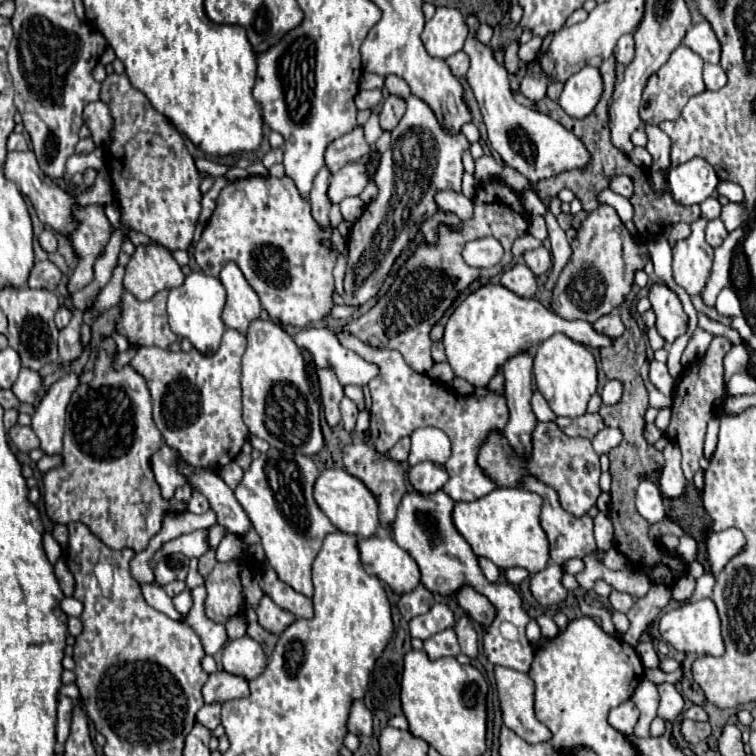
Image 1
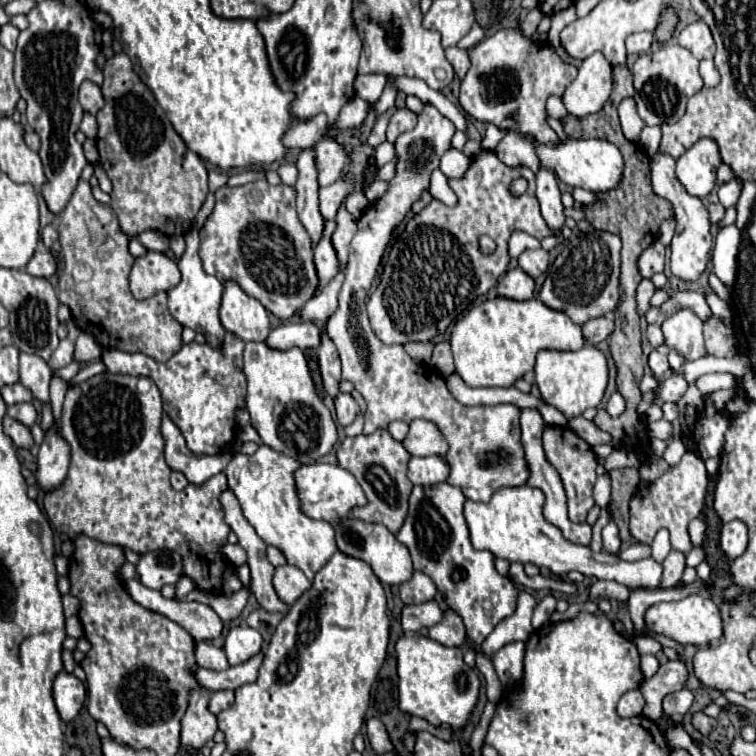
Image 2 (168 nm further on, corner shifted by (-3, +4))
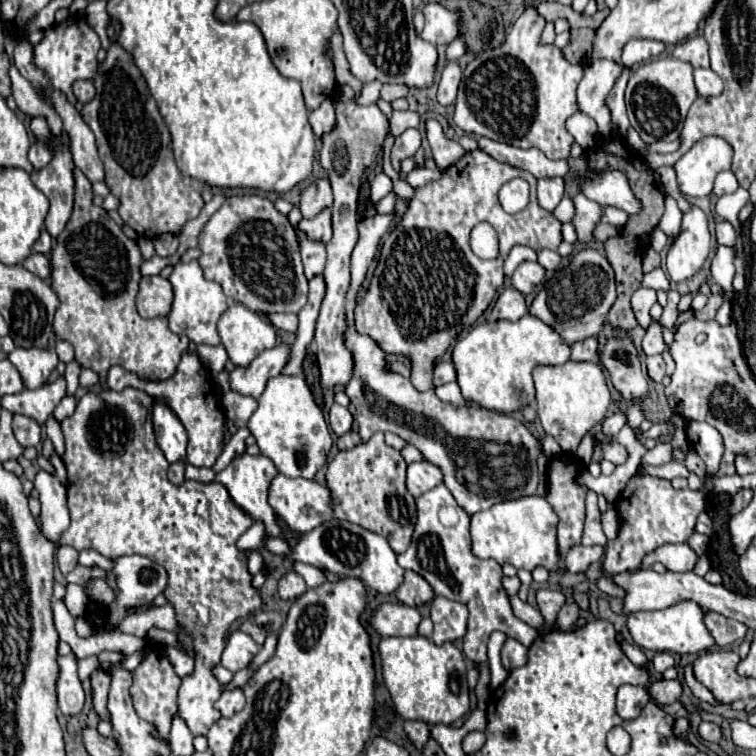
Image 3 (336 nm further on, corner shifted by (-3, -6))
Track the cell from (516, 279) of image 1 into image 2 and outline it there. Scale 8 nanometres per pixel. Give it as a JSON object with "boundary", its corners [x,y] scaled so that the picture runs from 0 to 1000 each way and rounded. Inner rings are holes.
{"boundary":[[[680,354],[661,368],[656,384],[659,392],[677,397],[701,397],[706,392],[706,370],[690,354]]]}

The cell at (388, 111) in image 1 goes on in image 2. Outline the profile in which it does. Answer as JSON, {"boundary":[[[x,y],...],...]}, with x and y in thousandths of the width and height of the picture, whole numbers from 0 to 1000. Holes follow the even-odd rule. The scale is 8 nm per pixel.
{"boundary":[[[526,143],[519,153],[516,153],[516,161],[513,161],[513,188],[521,190],[521,185],[526,183],[526,177],[537,175],[537,172],[545,172],[550,167],[550,151],[542,148],[540,143]]]}

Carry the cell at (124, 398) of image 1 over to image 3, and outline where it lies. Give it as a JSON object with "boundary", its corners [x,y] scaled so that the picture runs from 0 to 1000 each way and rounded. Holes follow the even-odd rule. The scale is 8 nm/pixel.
{"boundary":[[[167,513],[161,519],[116,519],[111,526],[106,526],[101,545],[82,558],[82,571],[87,579],[87,601],[82,603],[82,608],[90,622],[93,696],[82,706],[79,720],[95,722],[103,730],[111,725],[122,725],[140,738],[172,735],[180,730],[185,735],[201,738],[220,751],[225,767],[217,788],[230,802],[235,828],[251,836],[257,844],[259,878],[257,889],[249,897],[241,897],[235,915],[235,939],[257,974],[275,971],[278,960],[291,950],[283,929],[291,923],[294,913],[291,902],[280,892],[280,884],[291,876],[299,836],[310,820],[328,815],[347,802],[344,783],[333,775],[333,759],[328,757],[325,738],[320,728],[312,725],[312,714],[333,696],[333,688],[315,675],[302,648],[288,638],[267,640],[243,635],[243,640],[233,643],[222,635],[222,608],[209,593],[201,569],[201,526],[188,516]],[[259,799],[275,804],[272,828],[267,828],[265,815],[257,810]]]}

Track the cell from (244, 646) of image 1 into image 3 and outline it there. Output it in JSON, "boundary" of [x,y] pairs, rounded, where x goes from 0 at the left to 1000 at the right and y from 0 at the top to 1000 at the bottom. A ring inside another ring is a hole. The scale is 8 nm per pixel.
{"boundary":[[[312,833],[304,839],[299,857],[294,862],[294,881],[304,889],[315,889],[331,878],[331,873],[339,868],[341,852],[323,836]]]}

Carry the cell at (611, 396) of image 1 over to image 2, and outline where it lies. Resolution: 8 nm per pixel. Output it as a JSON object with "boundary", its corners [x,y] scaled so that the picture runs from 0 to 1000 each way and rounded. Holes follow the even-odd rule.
{"boundary":[[[812,519],[812,521],[807,524],[802,542],[804,542],[804,548],[810,548],[810,550],[820,550],[820,548],[825,545],[825,526],[820,524],[820,519]]]}

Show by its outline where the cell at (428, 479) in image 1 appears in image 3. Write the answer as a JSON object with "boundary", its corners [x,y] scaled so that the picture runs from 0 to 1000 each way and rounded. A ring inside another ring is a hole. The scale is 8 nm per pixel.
{"boundary":[[[563,608],[540,614],[540,638],[537,640],[540,640],[540,651],[548,659],[571,648],[582,638],[585,638],[585,624],[574,614],[569,614]]]}

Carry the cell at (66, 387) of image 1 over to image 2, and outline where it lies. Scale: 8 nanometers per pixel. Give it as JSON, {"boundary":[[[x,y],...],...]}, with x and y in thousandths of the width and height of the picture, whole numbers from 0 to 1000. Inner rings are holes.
{"boundary":[[[69,563],[58,571],[58,585],[50,598],[50,622],[48,632],[58,648],[69,648],[82,640],[90,627],[93,614],[93,593],[90,585],[79,577],[79,569]]]}

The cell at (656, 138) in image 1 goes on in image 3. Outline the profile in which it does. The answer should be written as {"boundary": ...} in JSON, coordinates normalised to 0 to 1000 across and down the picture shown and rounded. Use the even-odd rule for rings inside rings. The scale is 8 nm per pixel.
{"boundary":[[[915,275],[902,288],[902,304],[884,331],[881,354],[892,373],[915,368],[939,333],[937,291],[926,275]]]}

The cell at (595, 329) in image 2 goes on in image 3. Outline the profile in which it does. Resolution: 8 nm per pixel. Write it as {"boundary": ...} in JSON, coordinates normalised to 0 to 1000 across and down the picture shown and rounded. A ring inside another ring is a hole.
{"boundary":[[[775,447],[770,452],[757,455],[754,463],[757,463],[754,476],[759,476],[759,479],[780,479],[791,468],[791,450],[788,447]]]}

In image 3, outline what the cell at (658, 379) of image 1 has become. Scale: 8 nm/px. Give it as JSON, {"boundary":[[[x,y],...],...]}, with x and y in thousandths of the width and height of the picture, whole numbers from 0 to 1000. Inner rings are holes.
{"boundary":[[[860,471],[854,474],[854,484],[857,484],[857,495],[865,505],[876,505],[876,500],[881,497],[881,481],[876,471]]]}

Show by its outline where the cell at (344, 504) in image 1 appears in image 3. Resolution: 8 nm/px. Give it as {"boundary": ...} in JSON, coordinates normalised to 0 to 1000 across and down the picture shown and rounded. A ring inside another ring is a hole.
{"boundary":[[[368,627],[360,635],[360,643],[354,646],[354,667],[370,685],[370,690],[397,706],[405,706],[423,696],[426,690],[439,685],[439,656],[431,643],[423,643],[418,635],[405,635],[405,632],[381,632]]]}

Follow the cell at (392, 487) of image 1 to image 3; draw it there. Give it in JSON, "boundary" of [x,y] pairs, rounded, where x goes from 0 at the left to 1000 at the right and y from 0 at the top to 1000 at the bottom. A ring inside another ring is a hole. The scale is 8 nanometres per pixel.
{"boundary":[[[505,571],[466,595],[447,598],[431,619],[431,646],[442,661],[442,685],[468,690],[508,709],[524,733],[532,733],[542,722],[550,693],[550,664],[537,648],[537,611],[526,595],[508,585]]]}

